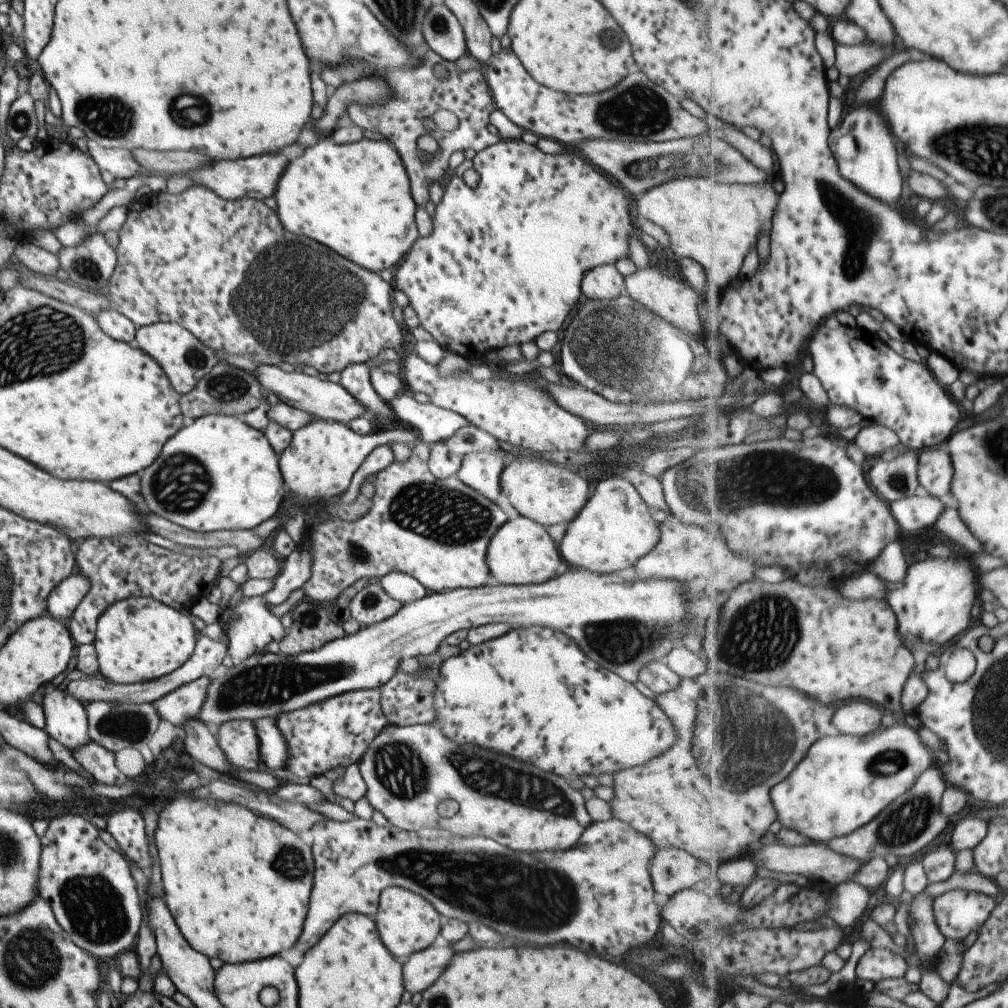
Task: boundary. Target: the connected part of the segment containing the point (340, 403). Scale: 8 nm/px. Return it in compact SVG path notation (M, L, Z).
M258 364L253 374L258 379L260 386L267 392L272 392L278 396L279 400L298 410L314 414L320 419L336 421L345 425L350 424L350 420L356 420L360 416L371 415L366 412L366 408L360 404L340 383L334 383L329 380L321 380L308 370L302 372L286 372L277 365Z

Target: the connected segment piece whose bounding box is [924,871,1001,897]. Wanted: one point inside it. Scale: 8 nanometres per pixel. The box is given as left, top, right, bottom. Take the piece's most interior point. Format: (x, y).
(974, 881)

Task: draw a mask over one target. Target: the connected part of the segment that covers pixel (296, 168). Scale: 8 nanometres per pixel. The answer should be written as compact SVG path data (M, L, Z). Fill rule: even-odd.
M331 137L306 148L298 158L290 160L284 176L278 180L276 192L277 218L288 232L308 236L356 262L358 266L379 273L394 268L418 240L415 212L416 201L412 196L410 178L396 148L386 140L362 139L352 144L336 144Z

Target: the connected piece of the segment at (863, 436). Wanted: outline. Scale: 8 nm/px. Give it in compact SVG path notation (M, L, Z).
M867 422L855 438L856 444L866 452L868 456L881 456L884 452L903 447L902 440L892 428L877 422Z

